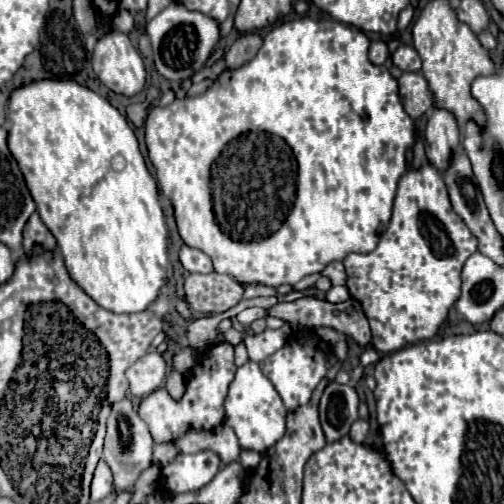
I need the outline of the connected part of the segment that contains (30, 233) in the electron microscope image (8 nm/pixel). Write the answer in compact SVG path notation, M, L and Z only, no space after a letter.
M34 212L24 228L24 252L34 252L34 246L40 244L46 250L52 250L56 246L56 240L52 232L42 224L38 212Z

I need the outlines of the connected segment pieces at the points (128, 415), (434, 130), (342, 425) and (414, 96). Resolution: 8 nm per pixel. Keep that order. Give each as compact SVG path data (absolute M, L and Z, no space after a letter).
M122 398L118 404L112 406L106 426L108 426L108 432L106 432L106 440L104 440L104 458L114 472L114 486L120 492L120 490L130 488L138 480L138 474L152 464L154 440L128 398Z
M438 106L434 108L426 124L424 144L428 162L442 172L448 164L450 152L460 148L460 124L450 110Z
M330 382L322 394L322 400L320 400L320 422L322 422L322 430L326 434L326 440L334 442L334 440L340 440L342 436L346 436L356 418L358 418L356 390L352 386L342 386L338 382Z
M404 72L398 78L398 84L402 106L410 118L418 120L422 114L426 114L426 110L434 106L434 94L420 72Z

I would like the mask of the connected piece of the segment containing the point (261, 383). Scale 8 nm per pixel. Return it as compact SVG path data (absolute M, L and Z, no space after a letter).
M246 362L236 370L236 378L230 382L230 390L226 396L226 424L230 424L238 436L242 450L266 452L272 448L286 432L286 408L282 398L278 396L272 382L262 374L256 362Z

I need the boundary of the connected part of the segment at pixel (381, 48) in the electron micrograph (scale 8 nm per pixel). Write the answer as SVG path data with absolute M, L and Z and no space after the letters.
M372 42L370 50L368 50L368 60L376 66L384 64L384 60L388 58L388 46L384 42Z

